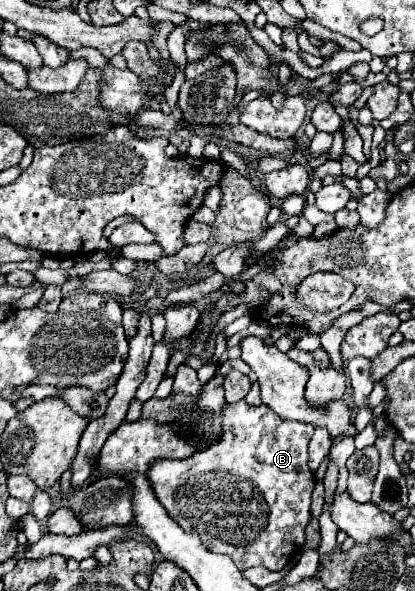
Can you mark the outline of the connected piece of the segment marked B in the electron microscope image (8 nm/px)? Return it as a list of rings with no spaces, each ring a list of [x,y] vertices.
[[[244,400],[224,406],[224,434],[222,438],[186,460],[156,460],[146,472],[158,502],[188,534],[200,534],[202,544],[210,552],[226,554],[240,570],[250,566],[264,566],[268,570],[282,570],[304,546],[306,526],[310,522],[310,496],[314,490],[314,472],[308,468],[308,442],[314,434],[312,424],[296,420],[282,420],[274,416],[266,404],[248,406]]]

